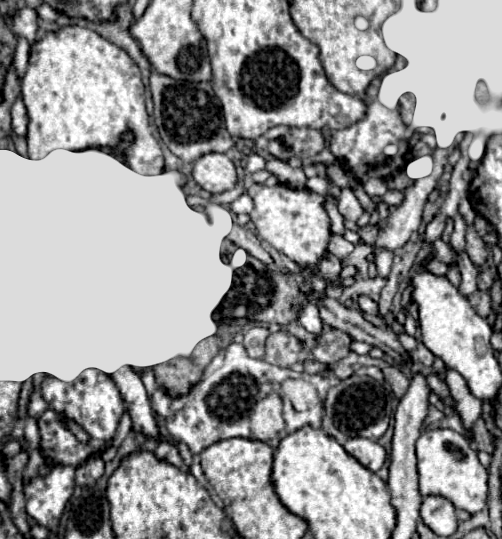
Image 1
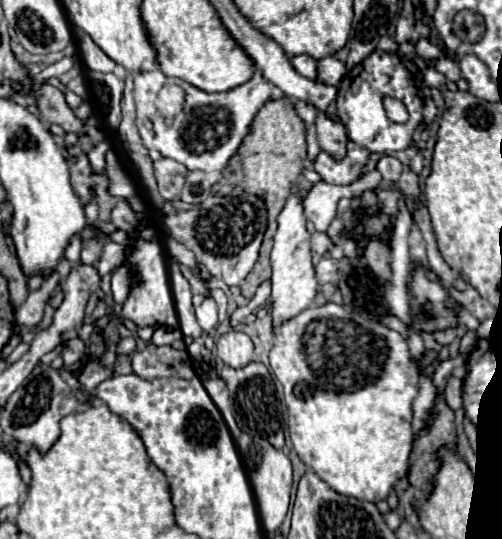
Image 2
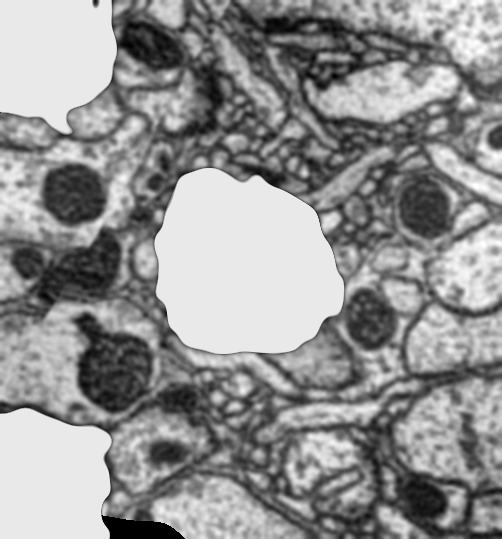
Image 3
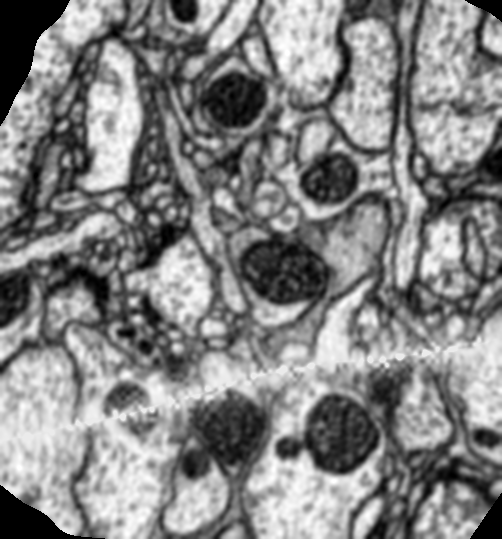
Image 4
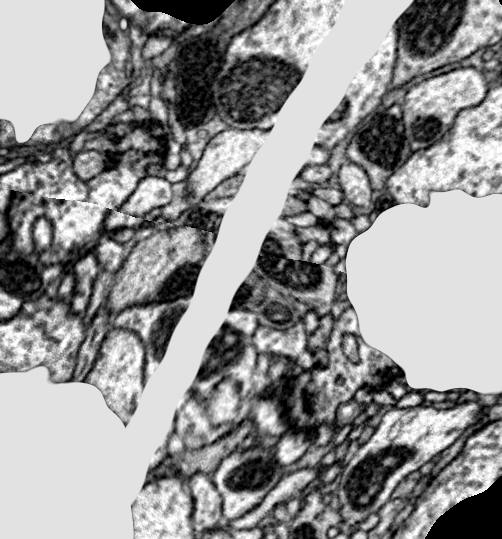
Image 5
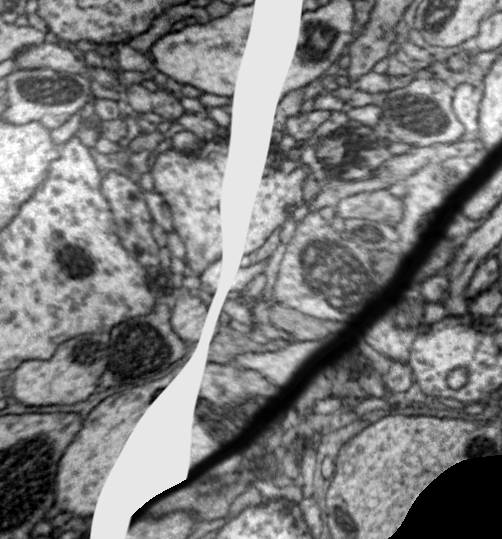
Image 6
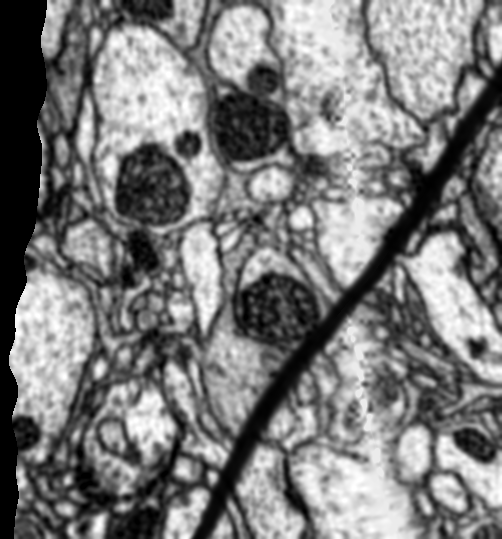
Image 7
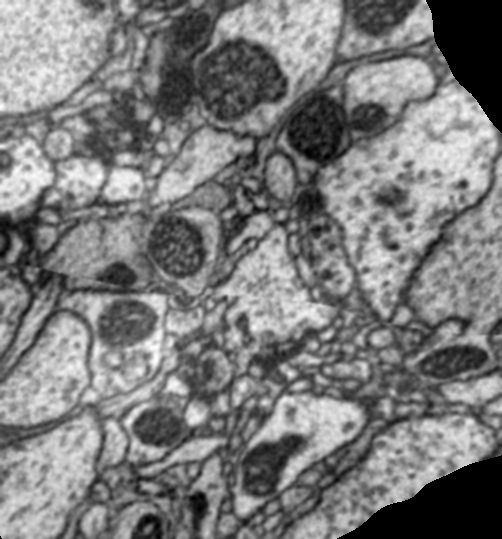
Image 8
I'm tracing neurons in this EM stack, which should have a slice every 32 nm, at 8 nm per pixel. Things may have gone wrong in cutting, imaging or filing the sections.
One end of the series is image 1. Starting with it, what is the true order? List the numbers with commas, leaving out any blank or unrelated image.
1, 3, 4, 7, 2, 6, 8, 5

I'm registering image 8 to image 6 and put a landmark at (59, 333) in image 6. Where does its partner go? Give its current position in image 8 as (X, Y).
(405, 127)

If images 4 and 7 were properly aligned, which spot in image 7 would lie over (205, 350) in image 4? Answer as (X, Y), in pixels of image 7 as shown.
(295, 195)

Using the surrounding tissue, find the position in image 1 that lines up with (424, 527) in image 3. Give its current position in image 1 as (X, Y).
(61, 523)

